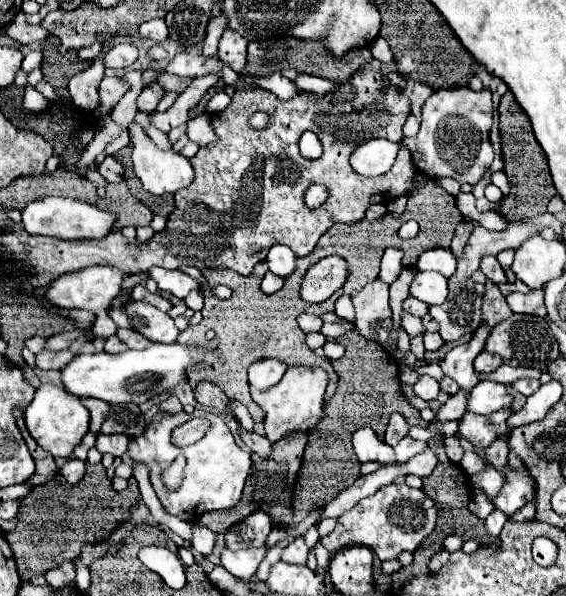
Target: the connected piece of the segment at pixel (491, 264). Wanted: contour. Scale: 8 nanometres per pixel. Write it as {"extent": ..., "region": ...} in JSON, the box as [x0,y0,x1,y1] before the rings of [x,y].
{"extent":[479,256,507,284],"region":[[[485,256],[485,258],[481,260],[481,266],[479,266],[479,268],[485,272],[485,276],[487,276],[491,282],[495,282],[495,284],[507,282],[505,272],[501,270],[501,266],[499,266],[499,262],[497,262],[495,256]]]}

